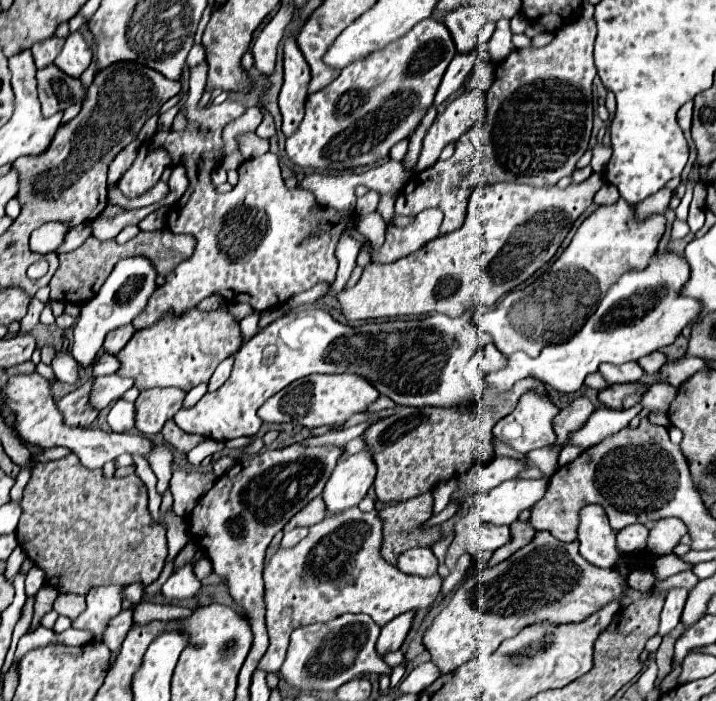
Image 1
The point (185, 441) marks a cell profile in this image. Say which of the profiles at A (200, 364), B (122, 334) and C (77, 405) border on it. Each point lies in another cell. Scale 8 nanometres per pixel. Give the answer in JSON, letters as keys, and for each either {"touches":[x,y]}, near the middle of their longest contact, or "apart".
{"A":"apart","B":"apart","C":"apart"}

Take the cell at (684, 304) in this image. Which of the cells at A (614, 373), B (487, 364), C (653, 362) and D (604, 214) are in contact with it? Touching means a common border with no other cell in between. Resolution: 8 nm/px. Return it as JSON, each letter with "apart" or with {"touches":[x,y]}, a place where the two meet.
{"A":{"touches":[615,364]},"B":{"touches":[501,366]},"C":{"touches":[647,353]},"D":{"touches":[601,299]}}

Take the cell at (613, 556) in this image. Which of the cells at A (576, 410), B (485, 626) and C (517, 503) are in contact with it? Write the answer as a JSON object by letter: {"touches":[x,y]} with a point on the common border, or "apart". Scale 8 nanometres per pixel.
{"A":"apart","B":{"touches":[589,561]},"C":"apart"}

